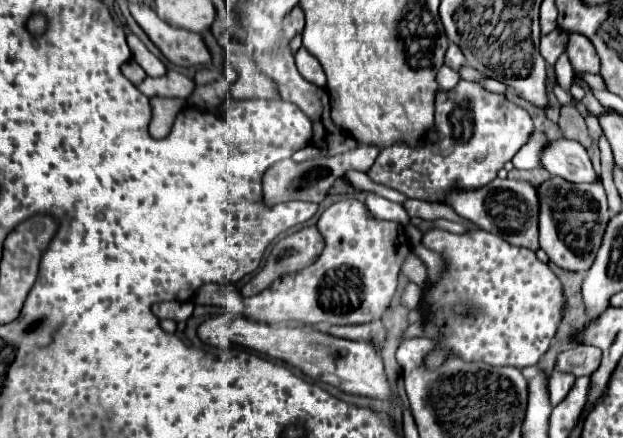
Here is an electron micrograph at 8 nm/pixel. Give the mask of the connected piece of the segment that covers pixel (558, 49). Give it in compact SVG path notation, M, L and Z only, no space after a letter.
M561 28L541 36L541 56L547 60L549 70L555 64L555 60L565 52L567 40L569 40L569 34L565 30L561 30Z

